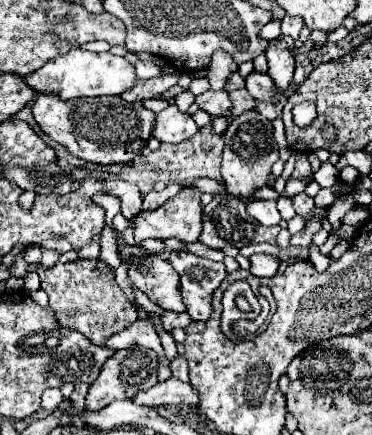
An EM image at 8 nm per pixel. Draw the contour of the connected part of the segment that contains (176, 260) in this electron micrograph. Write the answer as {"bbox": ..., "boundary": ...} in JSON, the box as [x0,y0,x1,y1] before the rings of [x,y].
{"bbox":[169,253,227,321],"boundary":[[[171,253],[169,261],[181,275],[181,297],[187,313],[195,321],[205,321],[213,313],[213,291],[227,277],[225,265],[191,253]]]}

